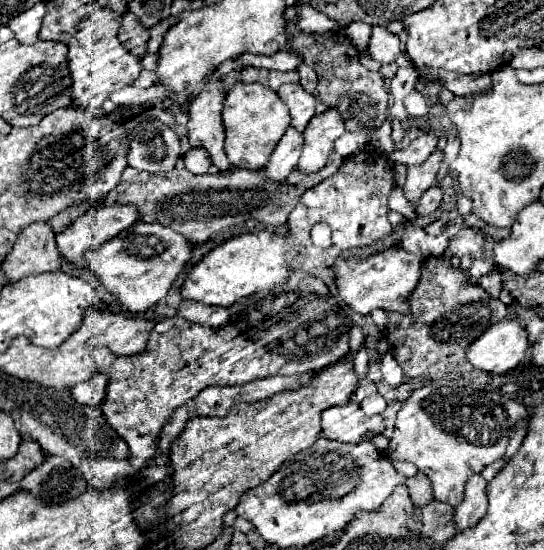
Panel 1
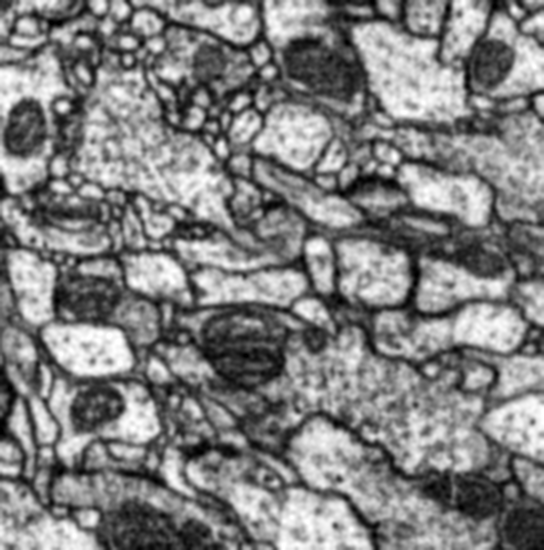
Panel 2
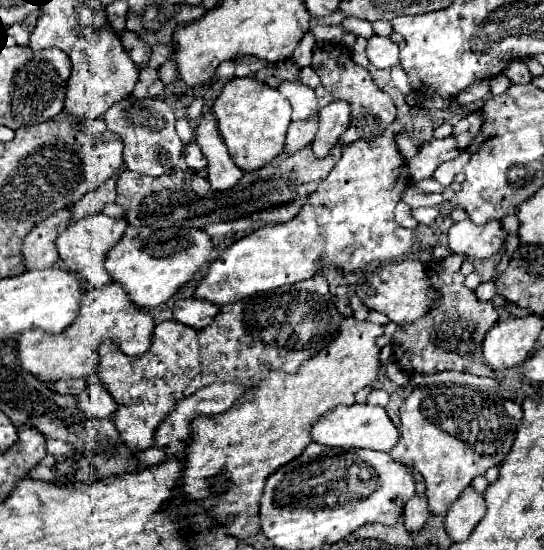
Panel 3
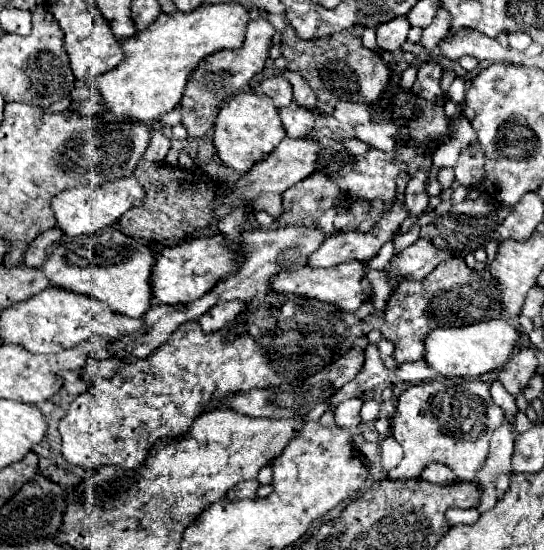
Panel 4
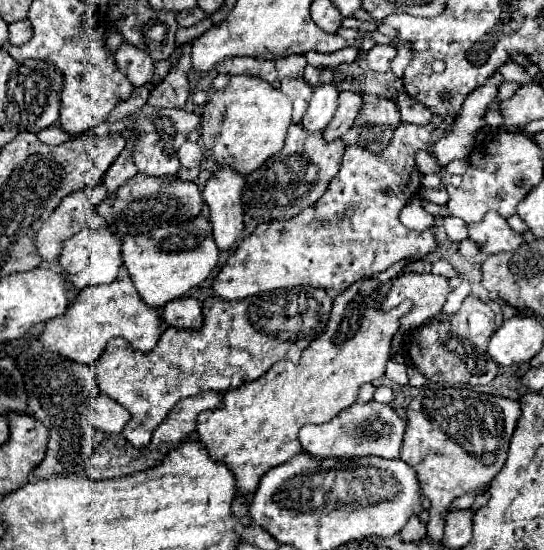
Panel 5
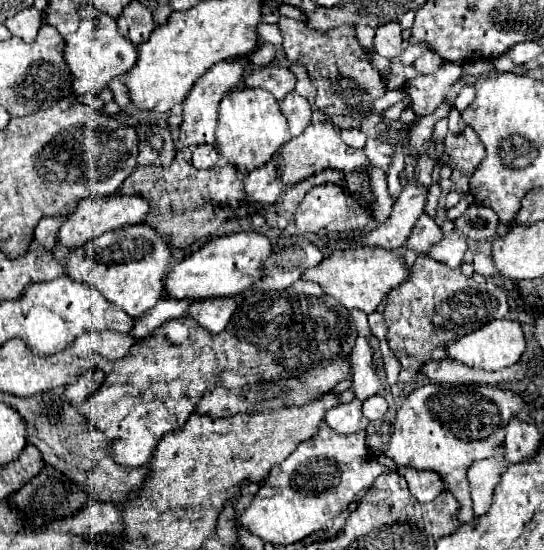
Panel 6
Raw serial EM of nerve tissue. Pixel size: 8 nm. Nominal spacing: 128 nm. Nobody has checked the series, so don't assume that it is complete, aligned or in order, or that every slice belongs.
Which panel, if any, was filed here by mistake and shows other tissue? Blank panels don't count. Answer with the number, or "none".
none

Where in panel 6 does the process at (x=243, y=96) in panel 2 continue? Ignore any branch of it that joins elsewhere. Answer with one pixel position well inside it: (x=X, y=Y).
(x=304, y=86)

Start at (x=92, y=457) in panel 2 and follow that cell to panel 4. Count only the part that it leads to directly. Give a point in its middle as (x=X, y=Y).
(x=438, y=473)

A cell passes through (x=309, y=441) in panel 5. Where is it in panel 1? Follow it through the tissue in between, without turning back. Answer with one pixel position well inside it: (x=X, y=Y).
(x=348, y=424)

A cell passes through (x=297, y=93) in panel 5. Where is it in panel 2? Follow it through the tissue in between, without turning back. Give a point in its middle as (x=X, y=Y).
(x=243, y=126)

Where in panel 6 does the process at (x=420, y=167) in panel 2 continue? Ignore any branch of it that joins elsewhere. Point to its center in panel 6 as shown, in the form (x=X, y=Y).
(x=94, y=216)

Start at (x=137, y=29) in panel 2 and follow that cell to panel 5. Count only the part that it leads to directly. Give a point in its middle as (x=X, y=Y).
(x=380, y=58)

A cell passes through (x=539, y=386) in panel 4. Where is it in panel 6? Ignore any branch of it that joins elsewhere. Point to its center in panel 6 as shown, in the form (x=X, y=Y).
(x=523, y=440)

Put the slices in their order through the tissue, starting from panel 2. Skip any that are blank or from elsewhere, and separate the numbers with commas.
2, 4, 6, 1, 3, 5

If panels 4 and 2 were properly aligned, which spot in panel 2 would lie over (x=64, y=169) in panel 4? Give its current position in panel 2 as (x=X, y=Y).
(x=479, y=169)

